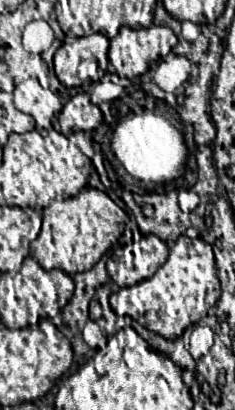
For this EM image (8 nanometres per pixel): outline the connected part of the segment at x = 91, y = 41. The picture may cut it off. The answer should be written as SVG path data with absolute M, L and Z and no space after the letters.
M90 34L64 42L53 58L54 72L68 88L96 82L108 68L108 38Z

